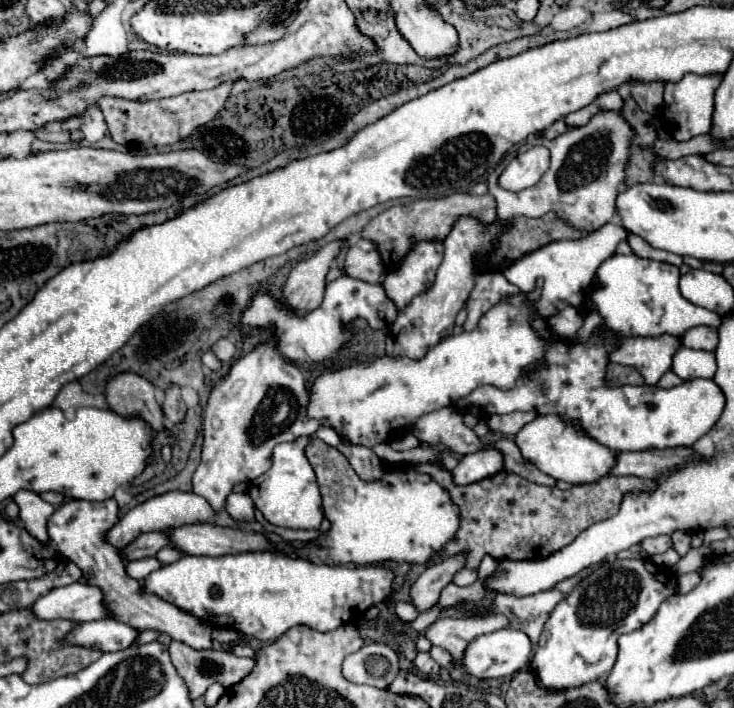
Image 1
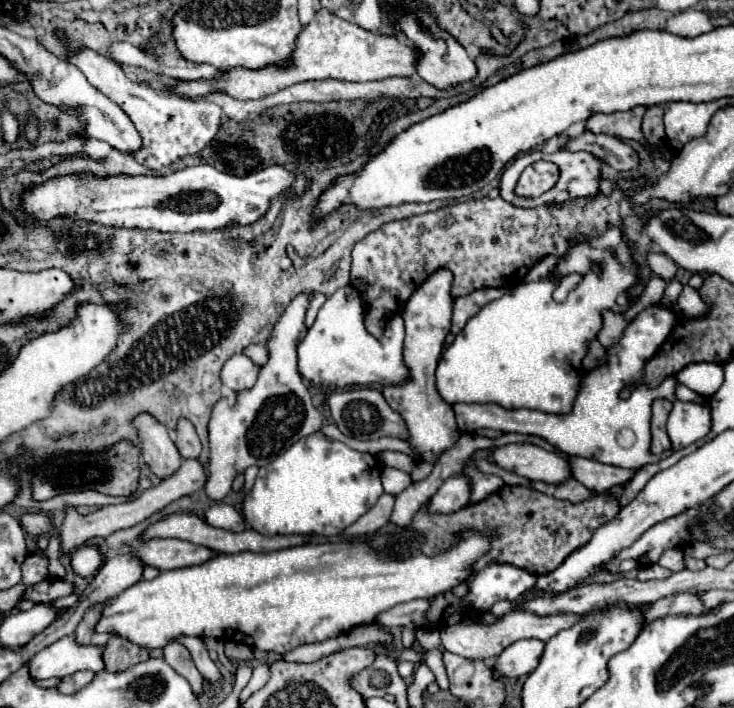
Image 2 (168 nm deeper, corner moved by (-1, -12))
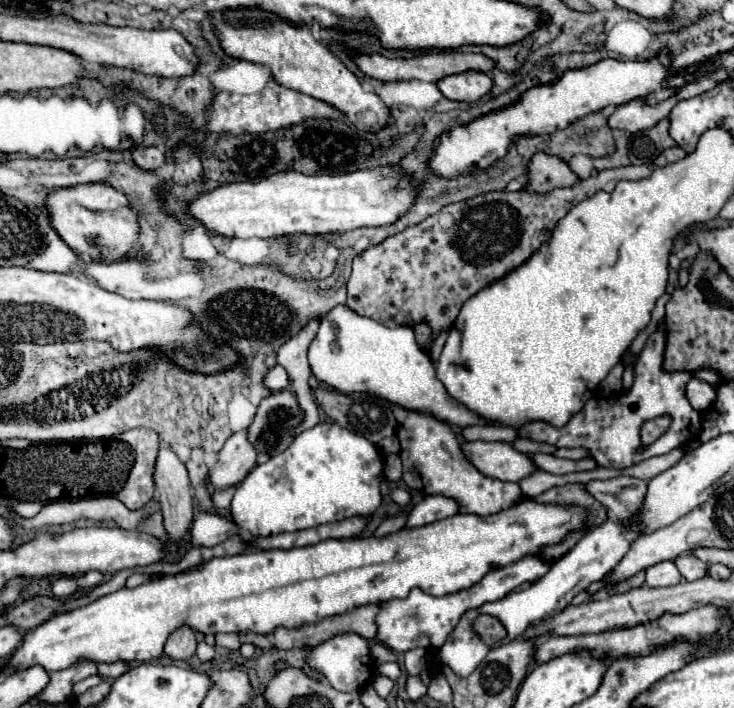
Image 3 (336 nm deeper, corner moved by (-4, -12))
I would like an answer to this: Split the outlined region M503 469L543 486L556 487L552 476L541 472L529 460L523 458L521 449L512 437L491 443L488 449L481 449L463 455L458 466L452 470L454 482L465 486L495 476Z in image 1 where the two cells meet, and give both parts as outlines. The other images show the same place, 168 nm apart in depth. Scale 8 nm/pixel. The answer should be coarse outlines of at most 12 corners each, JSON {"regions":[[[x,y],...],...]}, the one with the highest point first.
{"regions":[[[514,438],[490,445],[503,453],[505,470],[543,486],[556,487],[552,476],[523,458]],[[497,448],[463,455],[452,470],[455,483],[465,486],[505,469]]]}

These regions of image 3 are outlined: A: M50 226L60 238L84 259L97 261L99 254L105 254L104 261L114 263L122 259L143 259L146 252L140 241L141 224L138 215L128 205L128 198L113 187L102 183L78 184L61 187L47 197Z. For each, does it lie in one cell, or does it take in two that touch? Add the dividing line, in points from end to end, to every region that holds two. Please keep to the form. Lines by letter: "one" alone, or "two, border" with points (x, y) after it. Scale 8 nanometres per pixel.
A: one

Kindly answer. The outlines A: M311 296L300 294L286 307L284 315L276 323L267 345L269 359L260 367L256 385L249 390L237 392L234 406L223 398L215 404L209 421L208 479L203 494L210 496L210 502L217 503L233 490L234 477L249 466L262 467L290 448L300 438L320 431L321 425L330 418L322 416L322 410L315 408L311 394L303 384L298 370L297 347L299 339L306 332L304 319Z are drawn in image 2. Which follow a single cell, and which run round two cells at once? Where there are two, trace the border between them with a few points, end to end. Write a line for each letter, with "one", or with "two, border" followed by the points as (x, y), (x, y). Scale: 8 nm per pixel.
A: one

